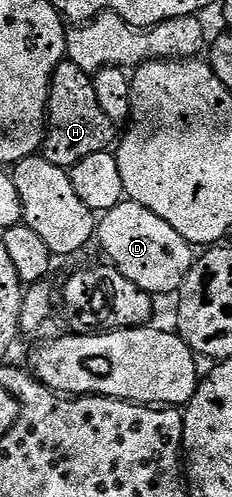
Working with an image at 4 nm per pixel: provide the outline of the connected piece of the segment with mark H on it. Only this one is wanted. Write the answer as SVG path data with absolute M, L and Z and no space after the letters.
M68 59L62 61L54 71L49 84L49 111L45 122L45 143L43 146L43 155L46 159L58 165L60 169L72 170L74 165L83 163L83 159L87 159L87 155L112 150L119 141L119 129L118 133L117 129L118 126L99 105L99 95L95 95L92 76L83 72L75 62Z

